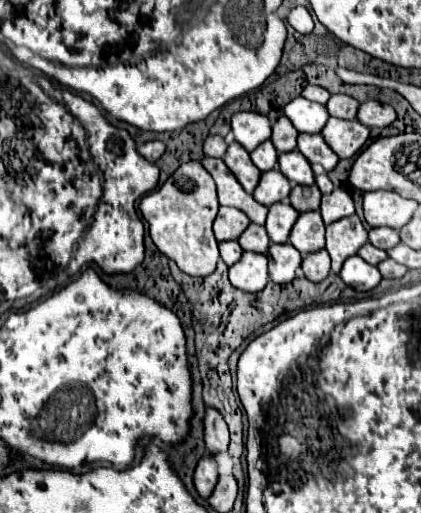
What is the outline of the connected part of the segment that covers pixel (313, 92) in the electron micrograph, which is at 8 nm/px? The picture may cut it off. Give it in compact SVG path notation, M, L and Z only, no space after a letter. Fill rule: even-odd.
M307 85L307 87L303 89L301 97L305 97L305 99L309 99L309 101L315 101L315 103L325 105L325 103L327 103L327 99L329 99L331 95L329 95L329 91L325 91L325 89L323 89L323 87L319 87L319 85Z

